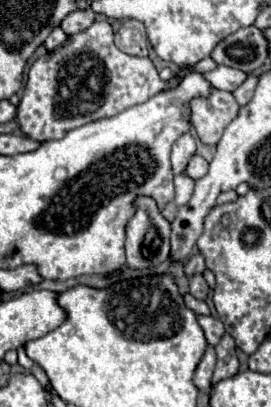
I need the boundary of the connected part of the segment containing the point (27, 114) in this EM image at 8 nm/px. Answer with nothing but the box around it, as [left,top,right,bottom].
[16,20,248,140]

